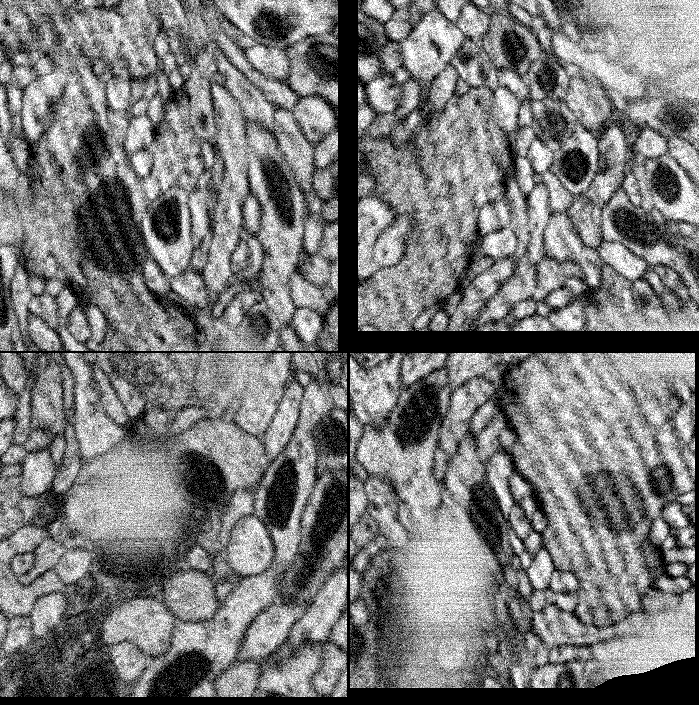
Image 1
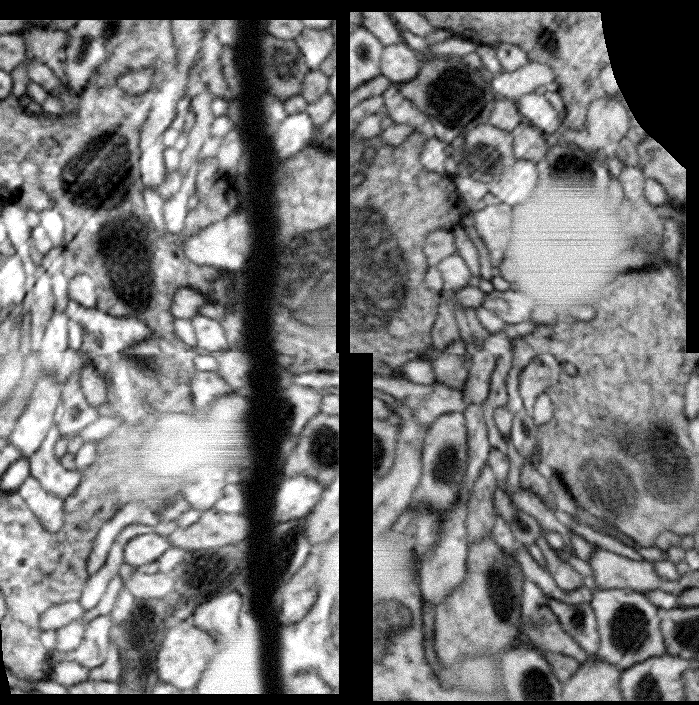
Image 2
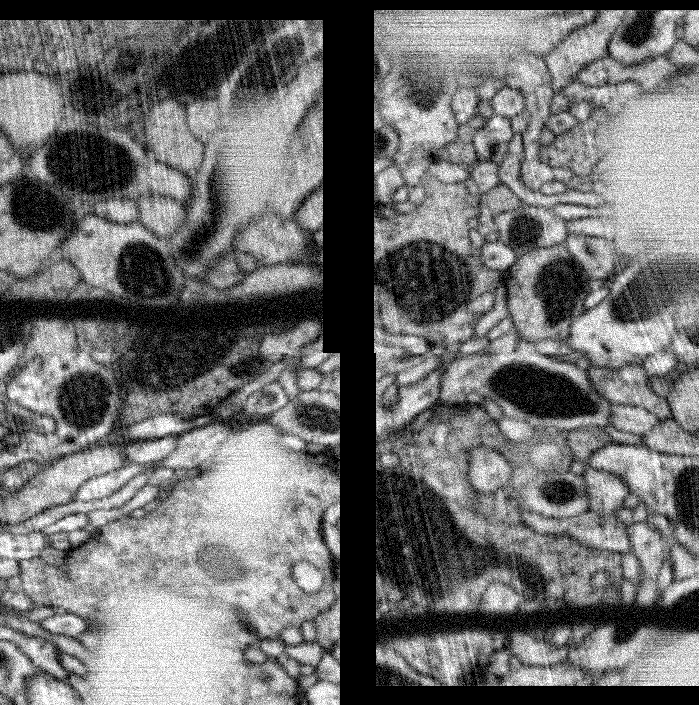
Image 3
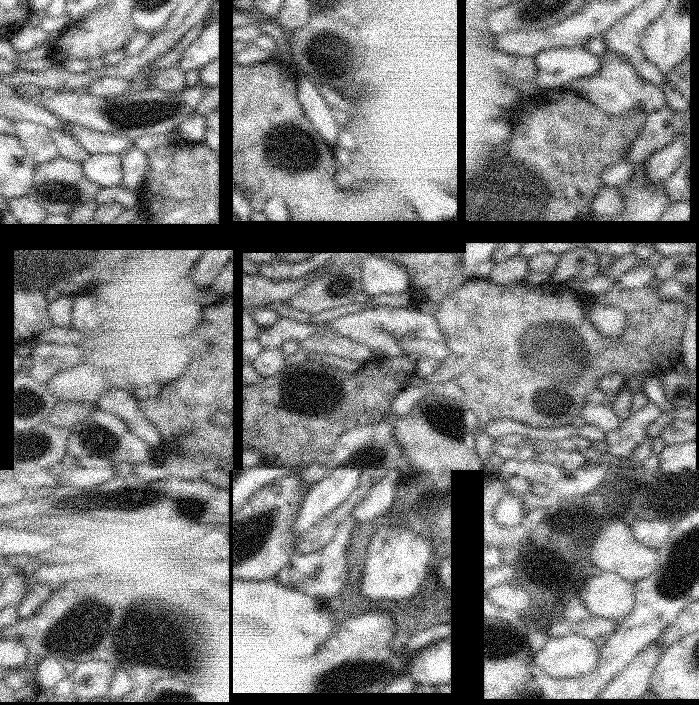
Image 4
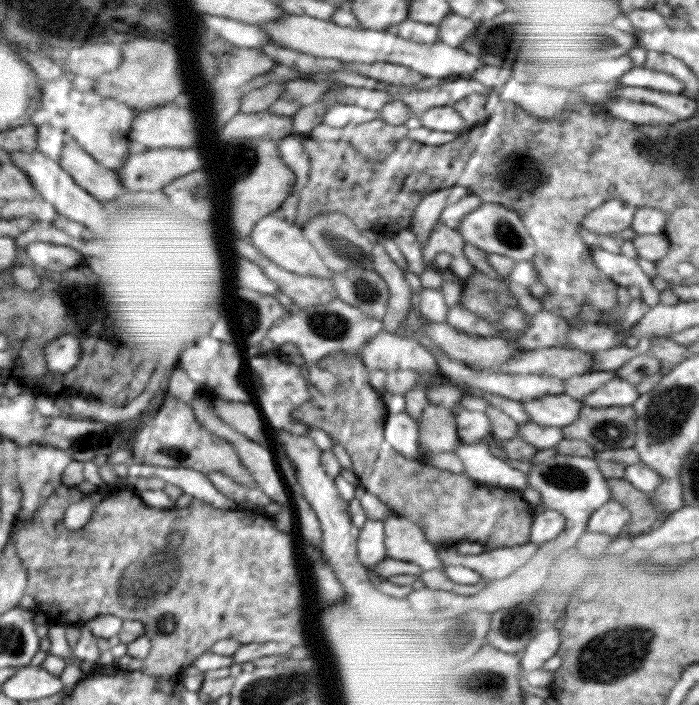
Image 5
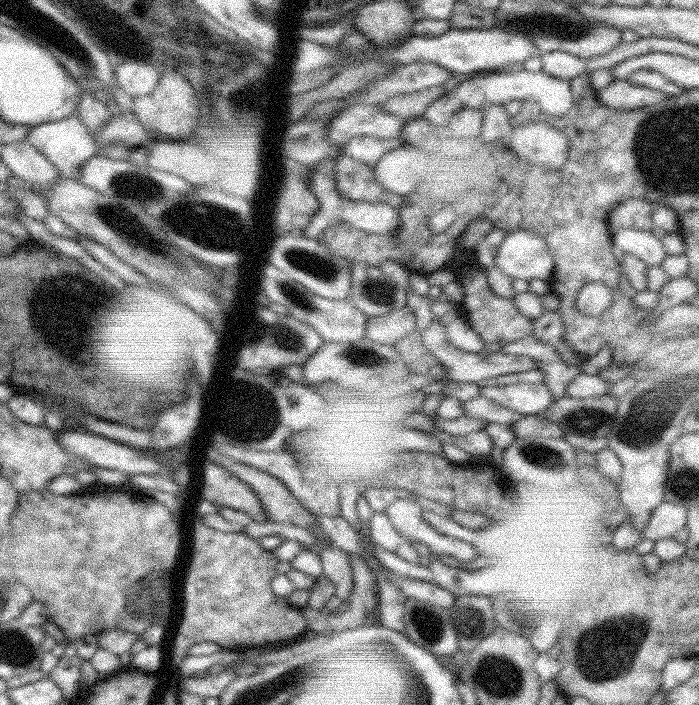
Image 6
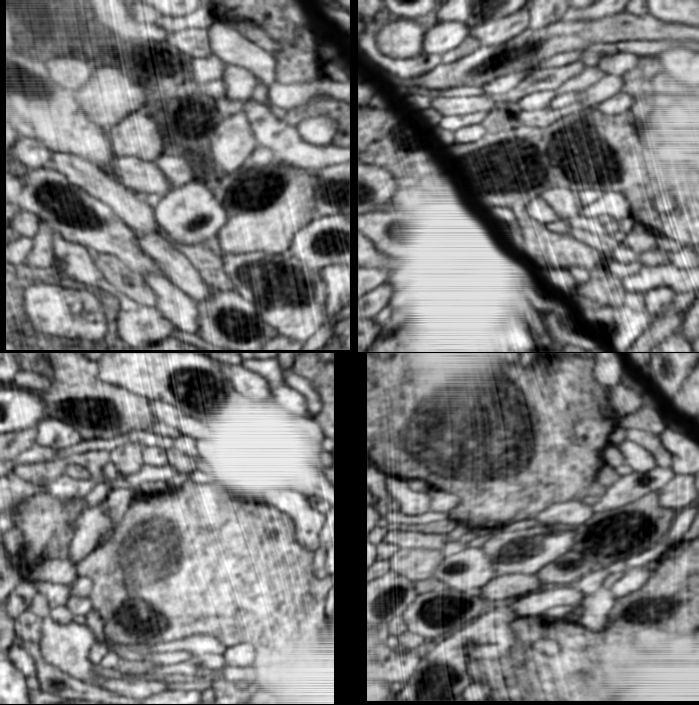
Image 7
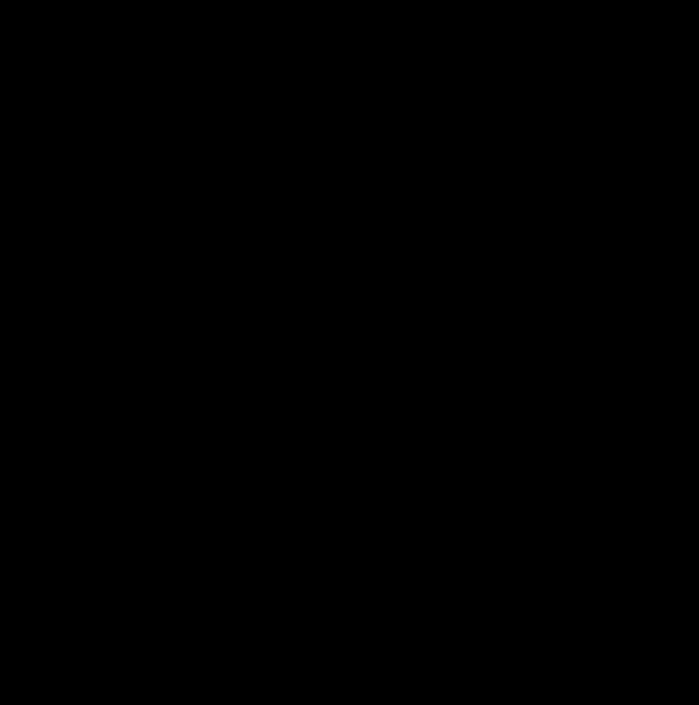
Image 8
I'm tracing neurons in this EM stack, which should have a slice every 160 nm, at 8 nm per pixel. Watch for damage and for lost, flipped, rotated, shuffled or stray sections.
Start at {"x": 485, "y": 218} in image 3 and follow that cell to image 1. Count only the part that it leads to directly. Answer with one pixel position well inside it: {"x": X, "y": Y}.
{"x": 508, "y": 42}

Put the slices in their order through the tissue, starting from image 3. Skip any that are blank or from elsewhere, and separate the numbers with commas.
3, 6, 5, 1, 4, 7, 2

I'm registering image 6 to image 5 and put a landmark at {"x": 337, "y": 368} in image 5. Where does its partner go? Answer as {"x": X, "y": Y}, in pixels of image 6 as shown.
{"x": 338, "y": 385}

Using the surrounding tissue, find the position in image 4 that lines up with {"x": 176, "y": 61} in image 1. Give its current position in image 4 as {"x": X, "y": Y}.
{"x": 20, "y": 63}

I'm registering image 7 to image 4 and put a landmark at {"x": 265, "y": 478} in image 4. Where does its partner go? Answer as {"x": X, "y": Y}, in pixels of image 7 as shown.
{"x": 206, "y": 267}

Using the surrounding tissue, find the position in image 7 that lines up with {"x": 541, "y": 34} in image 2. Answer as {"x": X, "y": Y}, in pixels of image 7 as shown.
{"x": 640, "y": 615}

